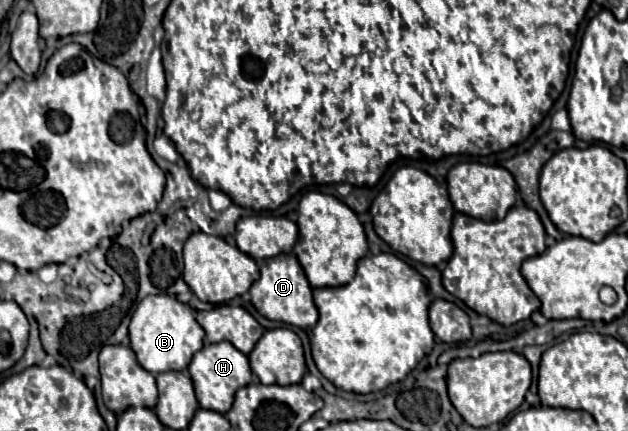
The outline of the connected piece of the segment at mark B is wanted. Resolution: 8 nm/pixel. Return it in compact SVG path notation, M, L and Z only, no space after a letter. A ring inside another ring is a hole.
M147 295L135 309L129 324L130 347L133 347L137 361L149 373L163 371L185 371L191 363L193 353L203 347L205 331L195 321L195 313L189 305L169 295Z

